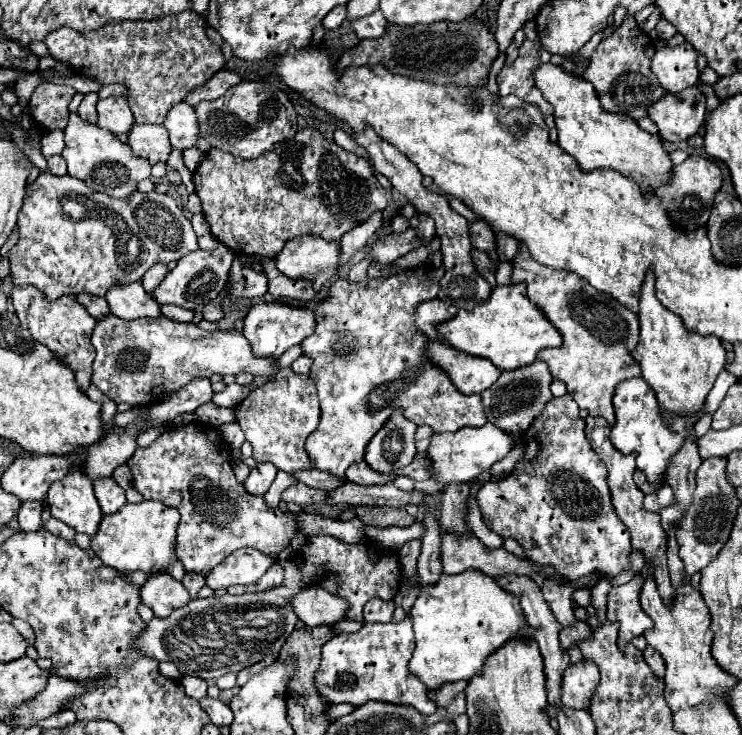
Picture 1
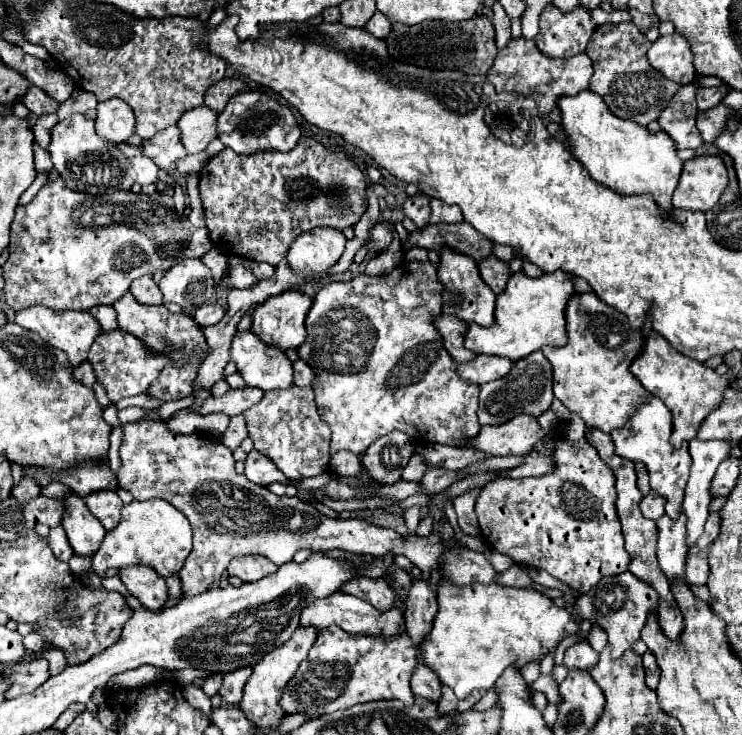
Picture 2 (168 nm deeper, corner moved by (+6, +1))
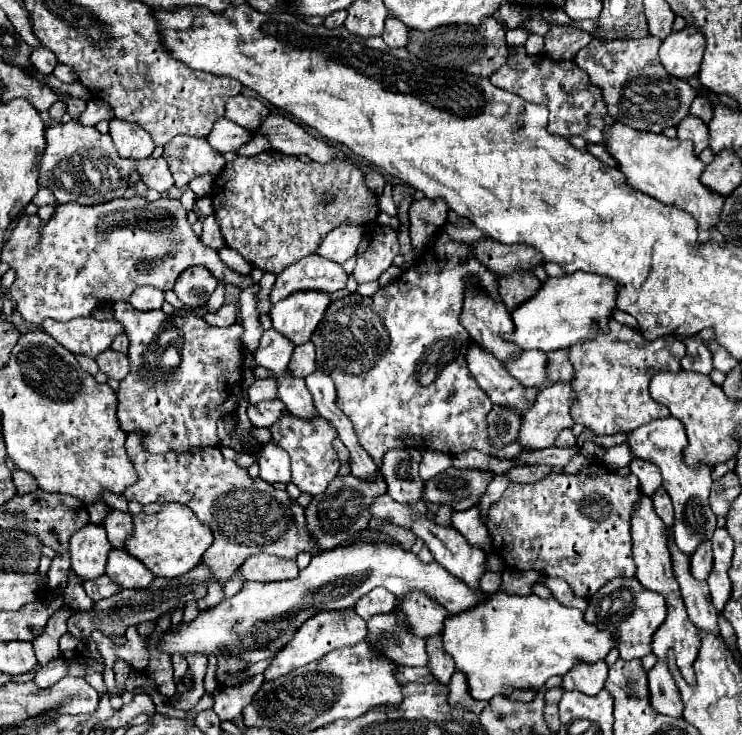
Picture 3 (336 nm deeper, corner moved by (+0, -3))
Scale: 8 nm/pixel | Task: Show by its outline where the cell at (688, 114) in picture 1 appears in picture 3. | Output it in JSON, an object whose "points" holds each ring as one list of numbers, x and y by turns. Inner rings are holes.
{"points":[[688,114,688,116,676,126,676,130,678,130,678,138,680,138,680,140,690,140,690,142,694,142,694,154,700,154,700,152,708,146,708,126,706,126,700,118]]}

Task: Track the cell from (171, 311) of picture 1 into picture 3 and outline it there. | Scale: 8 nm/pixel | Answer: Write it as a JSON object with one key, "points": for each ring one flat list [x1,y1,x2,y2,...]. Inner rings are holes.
{"points":[[140,286,140,290,136,290,136,294,132,294,130,304,136,310,158,310,164,304,164,294,162,290,152,290,152,286]]}

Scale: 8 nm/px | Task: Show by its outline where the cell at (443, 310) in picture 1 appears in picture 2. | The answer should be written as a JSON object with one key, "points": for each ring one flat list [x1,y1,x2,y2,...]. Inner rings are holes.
{"points":[[442,314,438,320,436,320,436,326,438,326,438,332,442,334,444,338,444,346,446,350,450,352,450,356,456,360,456,362,470,362,476,358,476,354,472,350,466,350,464,346,464,334,466,334,466,322,450,316,450,314]]}

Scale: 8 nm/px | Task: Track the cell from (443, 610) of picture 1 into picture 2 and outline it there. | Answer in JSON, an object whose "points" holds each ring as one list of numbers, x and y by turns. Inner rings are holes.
{"points":[[442,578,442,582,440,582,440,608,438,608,438,614,436,614,436,620,434,620,434,626,432,626,432,632,430,632,430,634,426,636,426,640,422,642,420,652,422,652,424,664,430,666,430,670,434,670,434,672,438,674,438,678,440,678,442,684,450,686,458,698,466,698,472,690,488,690,488,688,492,688,492,686,496,684,496,680,502,676,502,672,504,672,508,666,522,668,522,666,526,666,526,664,530,664,530,662,540,662,540,660,542,660,548,652,552,652,566,636,576,634,578,640,584,642,584,640,588,638,588,634,590,634,590,628,592,628,590,622,586,622,586,620,576,622,566,608,558,608,550,598,546,598,544,594,540,594,540,592,536,592,536,590,532,590,532,588,506,588,506,586,498,586,498,584,472,584,472,586,460,588,460,586,454,586,454,584,446,582,446,580]]}

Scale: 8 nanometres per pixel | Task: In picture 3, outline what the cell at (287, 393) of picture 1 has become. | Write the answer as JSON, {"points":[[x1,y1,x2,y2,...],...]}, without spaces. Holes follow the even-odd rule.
{"points":[[284,414,280,422,274,422,272,428,272,444,282,446,282,450,288,452,292,460,292,482,312,496,326,490,328,482,338,474,340,462,332,448,332,440,336,438,336,428,322,416,316,418,296,418,296,414]]}

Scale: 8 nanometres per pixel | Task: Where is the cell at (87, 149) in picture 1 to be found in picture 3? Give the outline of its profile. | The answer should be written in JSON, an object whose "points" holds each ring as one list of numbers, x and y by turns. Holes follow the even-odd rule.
{"points":[[76,120,68,124,54,124,46,130,46,152,40,162,40,186,46,186,54,192,56,202,78,202,84,206,110,202,112,198,124,196,124,190,130,184,130,174,138,172,142,182,148,188,166,194,172,186,172,172,164,158,144,158,140,162,132,162,132,158,120,158,108,134,98,132,92,126,82,126]]}

